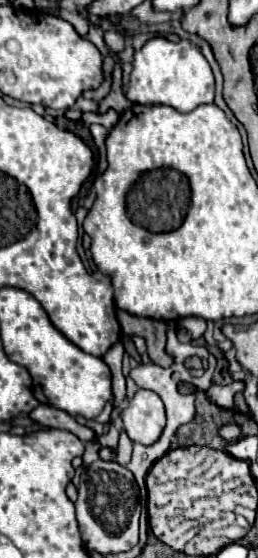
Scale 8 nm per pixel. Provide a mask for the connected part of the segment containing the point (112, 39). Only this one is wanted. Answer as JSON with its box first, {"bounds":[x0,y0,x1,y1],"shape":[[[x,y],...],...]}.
{"bounds":[105,32,125,58],"shape":[[[105,32],[105,42],[112,53],[117,58],[117,54],[120,54],[124,49],[125,38],[117,32]]]}

